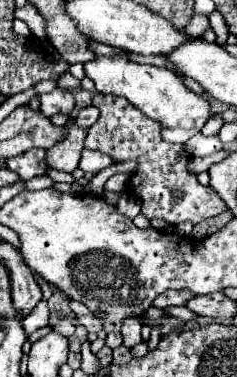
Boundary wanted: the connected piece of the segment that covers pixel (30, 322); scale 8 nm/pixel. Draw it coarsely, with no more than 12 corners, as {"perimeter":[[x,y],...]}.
{"perimeter":[[41,300],[24,318],[26,334],[47,326],[49,308]]}

